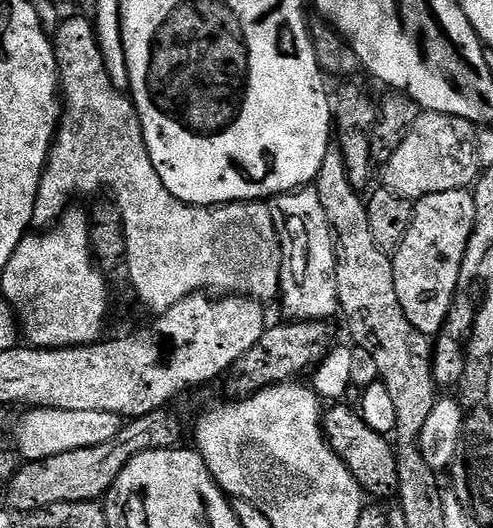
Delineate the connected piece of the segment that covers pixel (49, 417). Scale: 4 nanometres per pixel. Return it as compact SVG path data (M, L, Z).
M31 408L19 422L19 438L17 451L20 459L27 462L40 462L53 456L61 456L61 452L73 452L77 448L93 448L97 444L105 444L118 438L123 429L124 419L113 412L65 412L46 408Z

